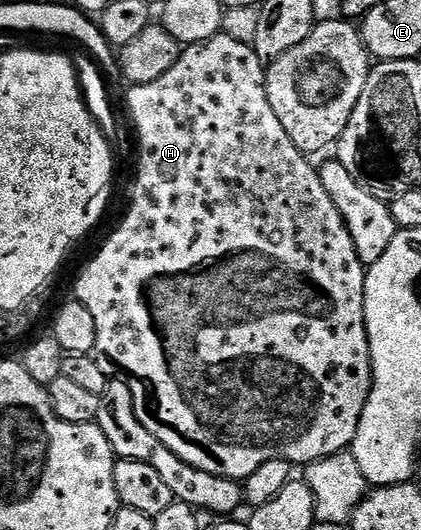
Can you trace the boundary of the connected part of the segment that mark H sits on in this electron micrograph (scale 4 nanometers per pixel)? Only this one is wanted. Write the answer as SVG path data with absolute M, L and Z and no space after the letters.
M217 35L217 36L215 36L215 37L211 37L211 39L209 39L209 40L208 40L208 41L203 41L203 42L202 42L202 43L198 43L198 44L197 44L197 45L190 45L190 46L187 46L187 48L185 48L185 49L184 49L184 50L183 50L183 52L181 52L181 55L180 55L180 57L179 57L179 59L177 59L177 61L176 61L176 62L175 62L175 63L174 63L174 67L170 67L170 71L166 71L166 75L162 75L162 76L160 76L160 78L158 78L158 79L154 79L154 83L142 83L142 84L141 84L141 85L133 85L133 86L131 86L131 88L129 88L129 89L128 89L128 90L127 90L127 91L128 91L128 92L129 92L129 93L128 93L128 117L129 117L129 119L130 119L130 120L132 120L132 125L133 125L133 127L134 127L134 128L136 128L136 145L137 145L137 147L138 147L138 148L140 148L140 158L138 158L138 159L137 159L137 161L136 161L136 182L134 182L134 183L133 183L133 185L132 185L132 198L130 198L130 199L129 199L129 201L128 201L128 210L126 210L126 211L125 211L125 213L124 213L124 218L122 218L122 219L121 219L121 221L120 221L120 226L118 226L118 227L117 227L117 229L116 229L116 230L114 230L114 231L113 231L113 233L112 233L112 234L110 234L110 235L109 235L109 237L108 237L108 238L106 238L106 239L105 239L105 241L104 241L104 246L102 246L102 247L101 247L101 249L100 249L100 250L98 250L98 251L97 251L97 253L96 253L96 254L94 254L94 255L93 255L93 257L92 257L92 258L90 258L90 259L89 259L89 261L88 261L88 266L86 266L86 267L85 267L85 269L84 269L84 270L82 270L82 271L81 271L81 273L80 273L80 274L78 274L78 275L77 275L77 277L76 277L76 293L74 293L74 297L75 297L75 300L77 300L77 301L80 301L80 302L81 302L81 303L82 303L82 307L86 307L86 311L90 311L90 315L94 315L94 331L95 331L95 332L96 332L96 347L95 347L95 350L94 350L94 353L95 353L95 356L96 356L96 357L97 357L97 358L100 358L100 359L102 359L102 360L101 360L101 361L100 361L100 362L99 362L99 364L100 364L100 367L101 367L101 370L102 370L102 371L103 371L103 372L104 372L104 374L105 374L105 376L106 376L106 377L107 377L107 378L108 378L108 379L115 379L115 380L117 380L117 381L121 381L121 382L122 382L122 383L126 383L126 387L130 387L130 395L131 395L131 396L132 396L132 402L133 402L133 403L134 403L134 415L138 415L138 423L142 423L142 427L146 427L146 431L150 431L150 435L154 435L154 439L158 439L158 440L159 440L159 441L161 441L161 442L162 442L162 443L163 443L163 445L164 445L164 446L166 446L166 448L167 448L167 449L169 449L169 450L170 450L170 451L174 451L174 455L178 455L178 459L182 459L182 460L183 460L183 461L185 461L185 462L186 462L186 463L190 463L190 467L196 467L196 468L197 468L197 469L198 469L198 471L206 471L206 472L207 472L207 473L209 473L209 474L210 474L210 475L214 475L214 476L215 476L215 477L228 477L228 478L230 478L230 479L231 479L231 480L232 480L232 481L239 481L239 482L243 482L243 480L244 480L244 478L246 478L246 477L249 477L249 476L250 476L250 475L254 475L254 471L258 471L258 467L262 467L262 463L270 463L270 459L282 459L282 460L283 460L283 461L289 461L289 463L290 463L290 464L292 464L292 466L293 466L293 467L303 467L303 466L306 466L306 465L308 465L308 464L310 464L310 463L311 463L311 461L321 461L321 460L322 460L322 459L326 459L326 458L327 458L327 457L329 457L329 456L330 456L330 455L334 455L334 454L335 454L335 453L342 453L342 452L345 452L345 450L347 450L347 449L348 449L348 448L349 448L349 446L351 446L351 444L352 444L352 440L353 440L353 439L354 439L354 435L355 435L355 434L356 434L356 432L357 432L357 431L358 431L358 419L359 419L359 418L360 418L360 416L361 416L361 415L362 415L362 411L363 411L363 410L364 410L364 408L365 408L365 407L366 407L366 399L367 399L367 398L368 398L368 396L369 396L369 395L370 395L370 391L371 391L371 390L372 390L372 360L371 360L371 359L370 359L370 343L369 343L369 342L368 342L368 332L367 332L367 331L366 331L366 323L365 323L365 322L364 322L364 279L365 279L365 276L366 276L366 267L365 267L365 266L364 266L364 264L362 264L362 263L361 263L361 261L360 261L360 260L359 260L359 259L358 259L358 251L354 251L354 239L350 239L350 231L349 231L349 230L348 230L348 228L347 228L347 227L346 227L346 223L345 223L345 222L344 222L344 220L343 220L343 219L342 219L342 215L341 215L341 214L340 214L340 212L339 212L339 211L338 211L338 207L334 207L334 199L330 199L330 195L326 195L326 187L322 187L322 179L321 179L321 178L320 178L320 171L319 171L319 168L317 168L317 166L316 166L316 165L315 165L315 164L314 164L314 165L313 165L313 166L312 166L312 165L311 165L311 163L310 163L310 162L308 162L308 161L311 161L311 160L309 160L309 158L308 158L308 157L307 157L307 156L305 156L305 154L303 154L303 153L301 153L301 151L300 151L300 149L299 149L299 148L298 148L298 147L294 147L294 143L293 143L293 142L292 142L292 140L291 140L291 139L290 139L290 135L286 135L286 127L282 127L282 123L278 123L278 115L274 115L274 107L270 107L270 99L269 99L269 98L268 98L268 93L267 93L267 92L266 92L266 91L265 91L265 89L264 89L264 83L265 83L265 80L266 80L266 65L265 65L265 62L263 62L263 61L261 61L261 59L260 59L260 56L259 56L259 55L258 55L258 54L257 54L257 53L256 53L256 50L255 50L255 49L253 49L253 48L252 48L252 46L251 46L251 45L247 45L247 44L246 44L246 43L238 43L238 42L237 42L237 41L235 41L235 40L234 40L234 39L230 39L230 38L229 38L229 37L226 37L226 36L223 36L223 35Z

